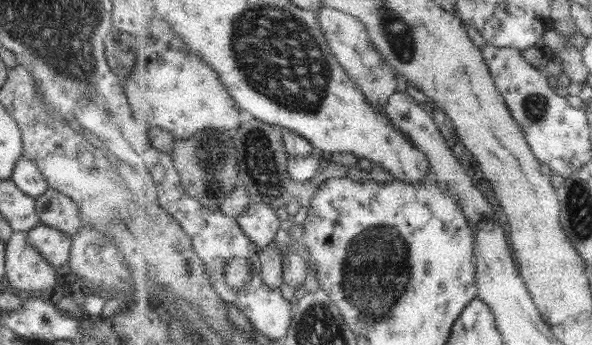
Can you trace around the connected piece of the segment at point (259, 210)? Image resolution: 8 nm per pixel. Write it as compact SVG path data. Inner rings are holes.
M263 202L251 203L236 220L246 235L258 244L259 250L268 247L277 236L277 230L281 228L275 209Z

